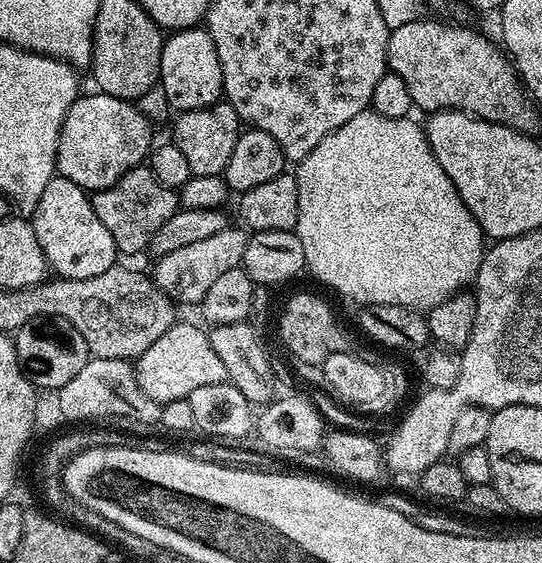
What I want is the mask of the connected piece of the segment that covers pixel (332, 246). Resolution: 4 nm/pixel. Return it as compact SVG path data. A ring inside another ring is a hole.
M370 108L362 110L349 124L341 124L309 156L305 156L294 167L293 173L297 180L297 224L294 231L301 240L301 252L305 252L305 267L319 282L324 282L331 290L352 298L358 304L401 304L416 308L440 306L446 298L452 298L464 288L474 283L479 265L485 253L485 235L477 220L469 212L469 208L461 200L457 188L453 188L453 180L445 176L445 168L437 164L437 156L429 148L426 129L414 122L414 117L394 118L381 116Z

